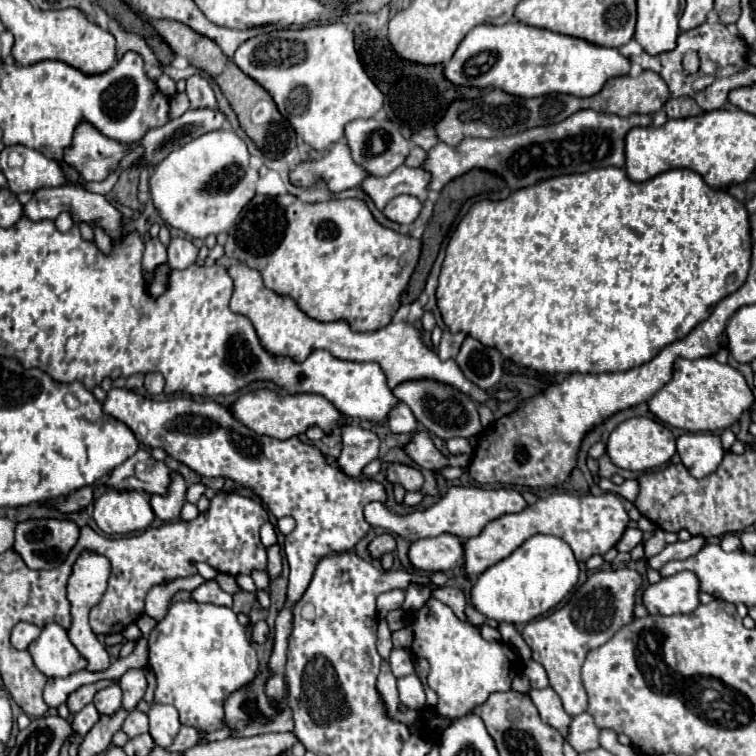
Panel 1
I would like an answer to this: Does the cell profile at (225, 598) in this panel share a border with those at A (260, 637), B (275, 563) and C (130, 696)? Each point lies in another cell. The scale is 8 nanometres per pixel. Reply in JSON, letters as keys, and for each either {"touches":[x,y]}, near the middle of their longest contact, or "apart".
{"A":"apart","B":"apart","C":"apart"}

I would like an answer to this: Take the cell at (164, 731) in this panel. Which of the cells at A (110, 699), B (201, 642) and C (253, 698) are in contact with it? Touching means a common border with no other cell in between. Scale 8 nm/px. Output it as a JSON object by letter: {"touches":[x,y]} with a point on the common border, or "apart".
{"A":"apart","B":{"touches":[173,706]},"C":"apart"}

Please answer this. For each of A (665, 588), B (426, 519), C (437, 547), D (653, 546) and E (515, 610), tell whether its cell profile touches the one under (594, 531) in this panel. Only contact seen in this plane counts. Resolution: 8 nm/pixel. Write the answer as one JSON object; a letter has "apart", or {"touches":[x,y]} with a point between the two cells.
{"A":"apart","B":{"touches":[492,520]},"C":{"touches":[462,551]},"D":"apart","E":{"touches":[526,540]}}

